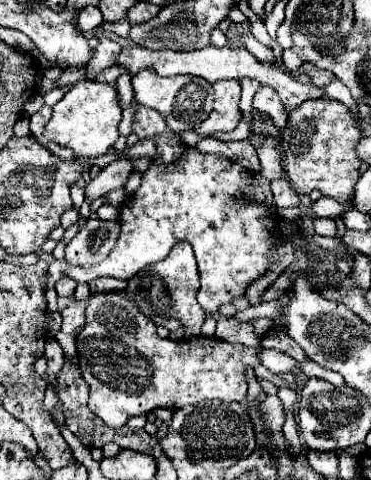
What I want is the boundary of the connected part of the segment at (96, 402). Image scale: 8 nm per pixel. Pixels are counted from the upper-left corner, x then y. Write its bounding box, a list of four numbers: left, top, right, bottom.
[78,293,264,427]

